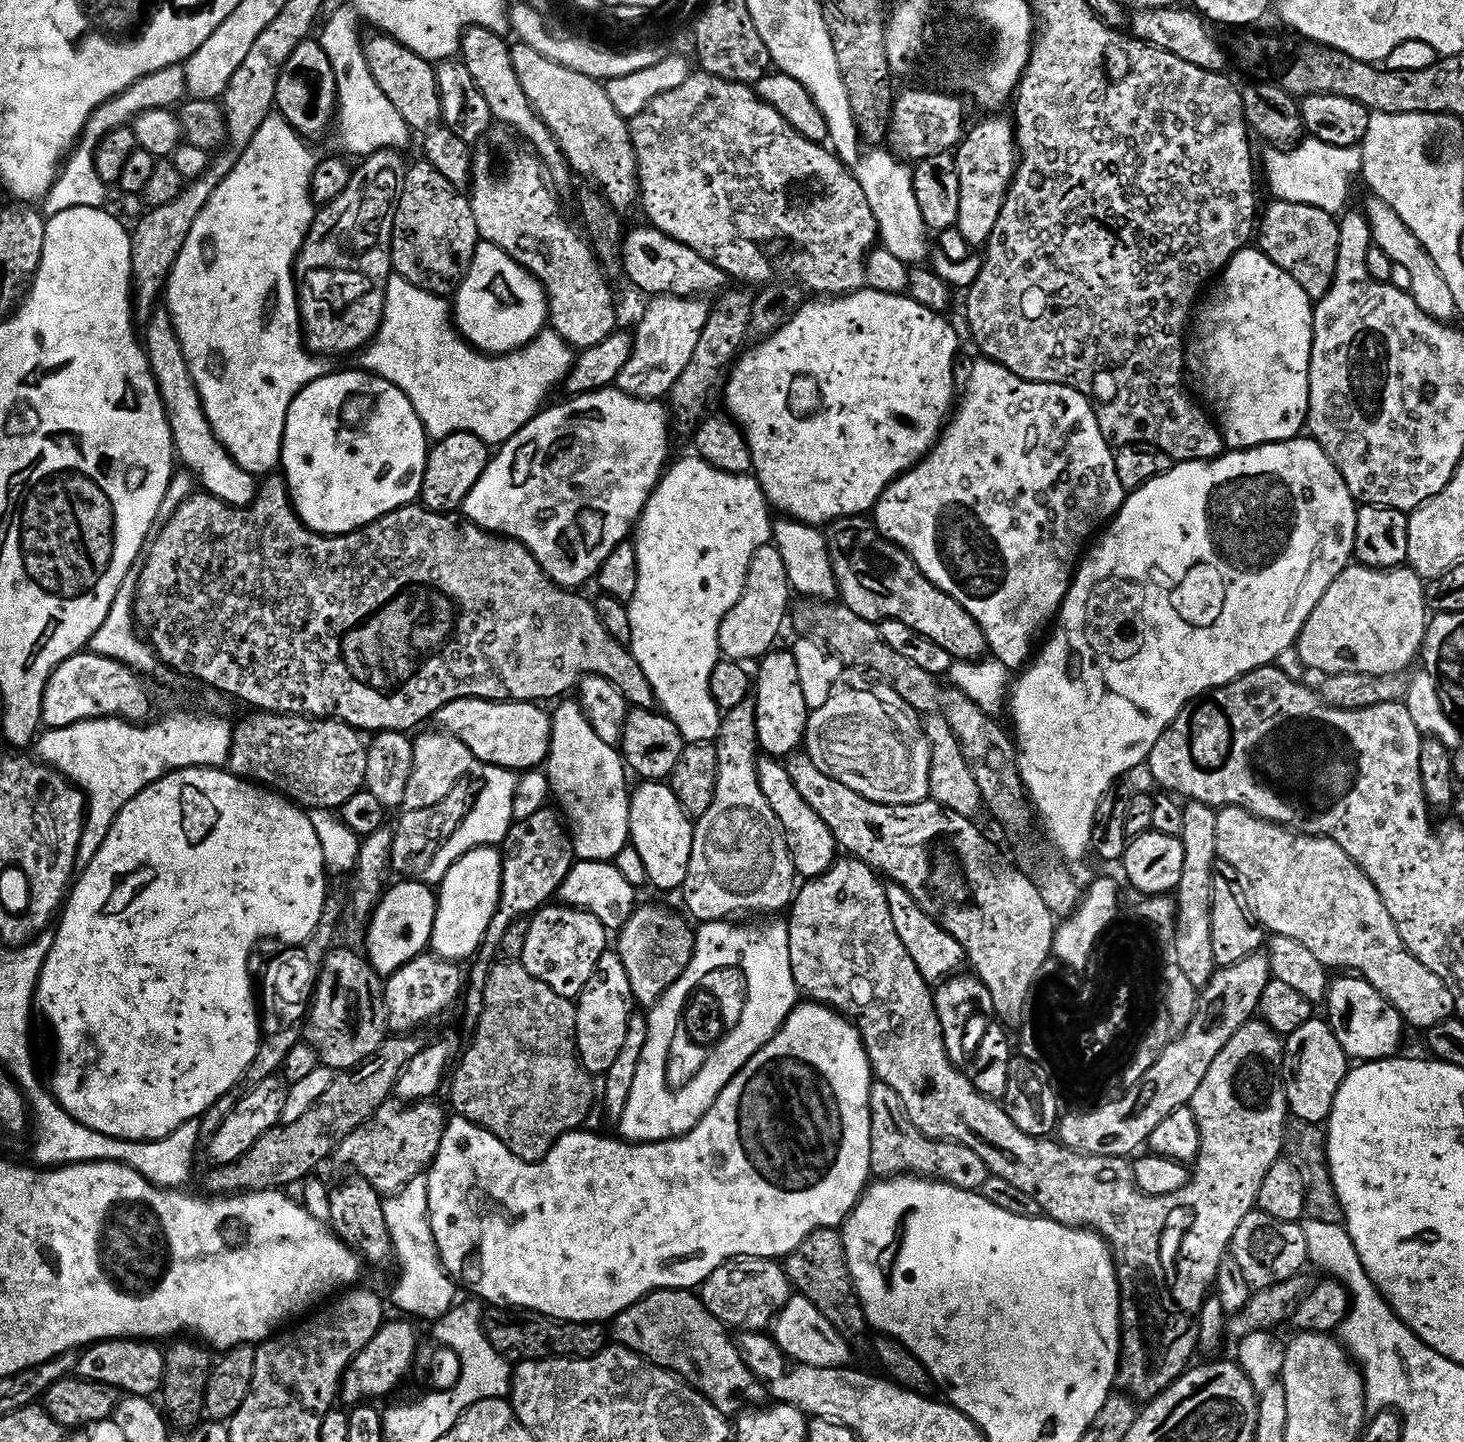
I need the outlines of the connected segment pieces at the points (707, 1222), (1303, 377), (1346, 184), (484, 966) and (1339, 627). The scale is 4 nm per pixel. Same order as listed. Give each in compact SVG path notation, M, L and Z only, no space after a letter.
M815 1002L797 1003L796 1009L788 1015L788 1020L778 1030L778 1034L774 1034L774 1038L770 1038L770 1042L766 1042L766 1046L762 1046L762 1050L758 1050L758 1054L754 1054L754 1058L750 1058L750 1062L746 1062L743 1070L731 1080L722 1090L722 1094L718 1094L718 1098L714 1102L714 1106L709 1112L701 1118L698 1126L694 1126L694 1130L690 1130L686 1135L678 1137L677 1140L663 1140L657 1144L633 1144L623 1138L615 1138L611 1140L608 1136L599 1136L596 1132L588 1132L589 1130L577 1130L575 1132L567 1132L565 1136L560 1137L556 1141L554 1147L548 1151L545 1160L534 1164L527 1164L522 1158L515 1156L510 1149L505 1146L501 1140L494 1138L494 1134L490 1134L490 1130L479 1128L474 1122L452 1118L447 1121L444 1137L442 1138L442 1146L438 1150L436 1160L430 1169L431 1175L449 1176L450 1179L456 1180L456 1185L452 1188L452 1197L449 1198L448 1204L444 1204L440 1208L440 1213L432 1216L432 1229L434 1230L434 1238L436 1246L440 1251L440 1260L444 1264L449 1276L456 1281L457 1285L469 1288L476 1296L481 1296L487 1303L492 1306L508 1305L516 1310L525 1312L537 1312L538 1314L546 1314L555 1320L566 1322L574 1322L575 1324L604 1324L615 1320L618 1314L622 1314L630 1306L638 1303L643 1296L648 1296L651 1292L661 1288L674 1288L677 1290L696 1290L705 1282L706 1278L710 1278L710 1274L714 1274L714 1270L718 1266L727 1264L730 1260L739 1260L745 1256L753 1256L759 1260L783 1261L789 1254L796 1252L802 1246L802 1242L806 1242L806 1238L810 1238L810 1234L814 1234L823 1228L839 1229L841 1225L847 1221L852 1215L856 1204L861 1196L864 1195L870 1184L872 1176L872 1163L870 1162L870 1094L874 1083L874 1073L872 1063L868 1057L868 1052L864 1048L864 1039L860 1036L860 1031L856 1028L855 1023L849 1017L842 1016L838 1012L833 1012L824 1004Z
M1252 246L1225 266L1219 280L1216 292L1209 291L1199 301L1194 312L1192 340L1190 332L1186 344L1186 368L1191 379L1192 376L1196 379L1199 399L1218 417L1218 427L1229 449L1243 450L1295 440L1305 431L1308 403L1314 390L1310 374L1314 301L1286 270Z
M1311 138L1305 139L1301 142L1297 148L1289 148L1287 150L1283 148L1269 148L1265 147L1264 151L1264 172L1262 168L1262 176L1268 179L1268 188L1273 192L1273 197L1276 200L1285 200L1286 202L1294 202L1295 204L1301 204L1302 206L1314 206L1318 210L1326 210L1327 212L1333 214L1340 214L1345 211L1349 207L1348 204L1348 191L1352 188L1352 172L1348 168L1336 168L1336 164L1340 164L1344 160L1344 156L1346 156L1345 149L1335 148L1334 146L1330 146L1326 142L1322 142L1321 140L1313 140Z
M551 808L539 811L528 820L513 823L502 855L504 864L500 905L490 922L490 930L486 930L484 947L480 949L478 959L471 965L472 976L470 972L470 979L466 984L468 1020L472 1026L479 1024L482 1018L488 976L492 973L493 963L500 952L502 938L506 938L506 930L510 930L515 920L531 917L545 907L559 893L560 886L576 863L571 837L566 833L557 811L552 811Z
M1349 566L1345 568L1342 574L1338 574L1338 578L1334 578L1330 590L1326 590L1326 594L1322 594L1322 602L1318 602L1318 606L1314 606L1314 614L1310 614L1306 626L1300 632L1298 647L1300 649L1302 662L1313 673L1324 672L1323 675L1325 677L1346 674L1347 672L1370 674L1371 676L1400 676L1404 674L1404 671L1406 671L1415 660L1417 663L1418 657L1421 655L1424 647L1424 634L1428 630L1428 621L1430 619L1428 604L1424 600L1425 587L1425 581L1421 580L1420 575L1412 571L1411 567L1408 566L1389 568L1387 570L1365 568L1363 566Z

